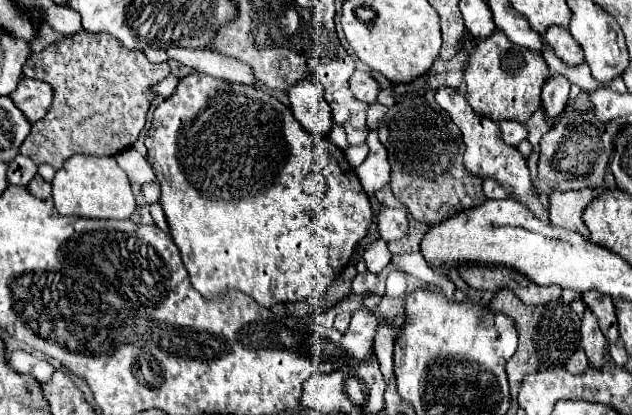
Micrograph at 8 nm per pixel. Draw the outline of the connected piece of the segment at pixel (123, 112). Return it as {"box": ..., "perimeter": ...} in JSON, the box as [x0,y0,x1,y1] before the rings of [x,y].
{"box":[21,30,169,170],"perimeter":[[[85,30],[29,56],[23,74],[55,84],[55,98],[47,116],[31,126],[21,154],[35,164],[51,164],[61,170],[63,162],[75,154],[115,156],[131,148],[145,126],[149,102],[155,98],[149,88],[169,72],[167,62],[151,64],[141,50],[125,50],[109,34],[89,34]]]}

